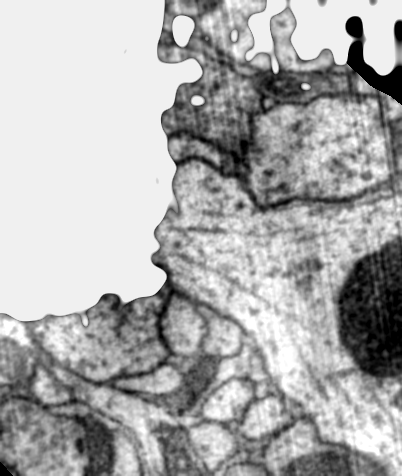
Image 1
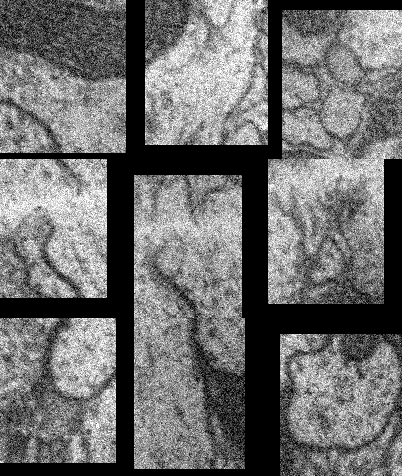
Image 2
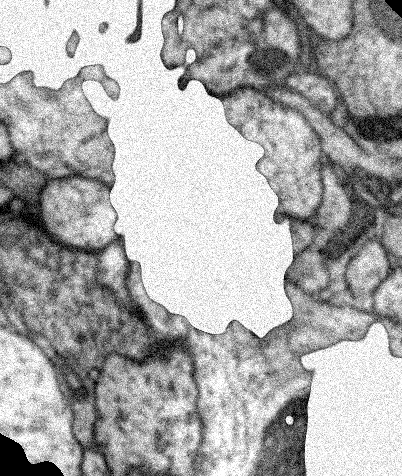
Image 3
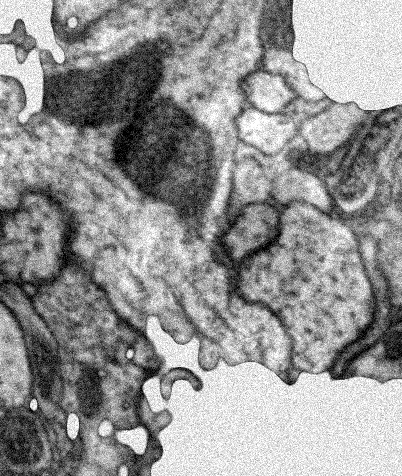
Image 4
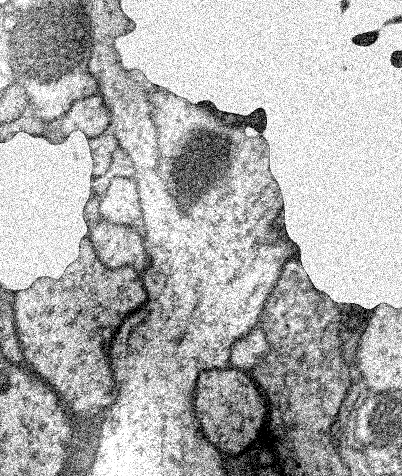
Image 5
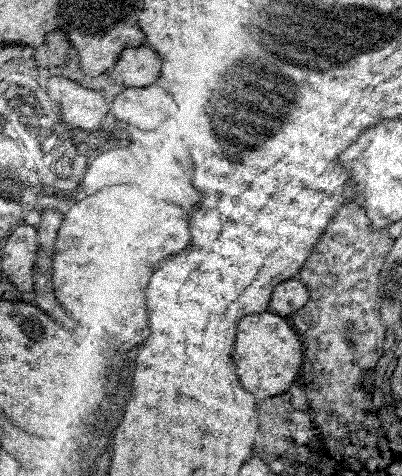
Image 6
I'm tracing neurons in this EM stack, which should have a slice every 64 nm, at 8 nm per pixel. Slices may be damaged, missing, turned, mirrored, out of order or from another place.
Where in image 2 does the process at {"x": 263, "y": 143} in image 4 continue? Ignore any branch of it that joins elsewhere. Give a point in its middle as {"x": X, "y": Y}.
{"x": 302, "y": 127}

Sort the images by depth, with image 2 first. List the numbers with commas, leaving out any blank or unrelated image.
2, 1, 3, 5, 6, 4

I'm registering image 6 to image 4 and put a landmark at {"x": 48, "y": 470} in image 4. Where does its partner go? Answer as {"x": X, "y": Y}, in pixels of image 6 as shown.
{"x": 399, "y": 406}

